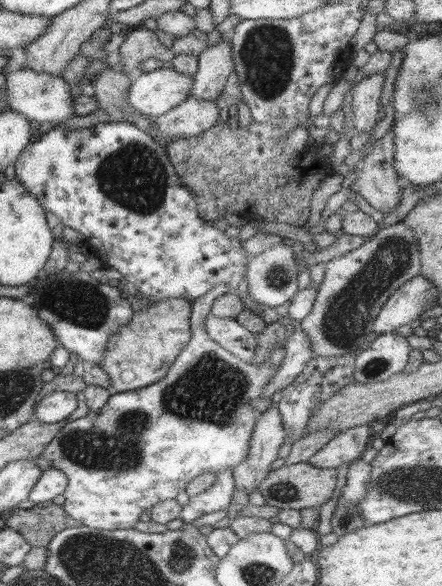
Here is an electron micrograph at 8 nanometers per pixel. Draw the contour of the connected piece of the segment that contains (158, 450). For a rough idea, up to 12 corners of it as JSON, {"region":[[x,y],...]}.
{"region":[[193,300],[164,379],[112,392],[41,457],[81,525],[134,528],[245,459],[280,365],[242,361]]}

